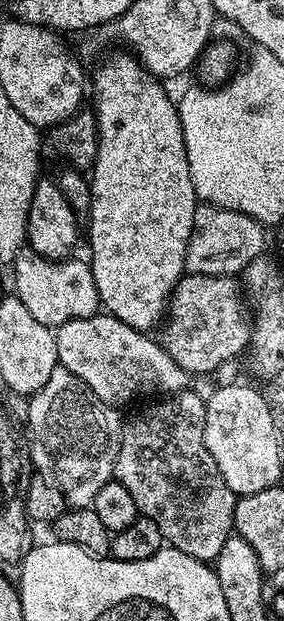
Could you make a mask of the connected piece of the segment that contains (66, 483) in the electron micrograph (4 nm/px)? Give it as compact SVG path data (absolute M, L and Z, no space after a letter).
M55 366L52 374L49 376L49 380L45 380L45 384L40 388L36 394L30 395L29 401L31 402L27 406L27 438L31 441L31 450L29 446L29 462L32 466L35 465L40 475L46 476L55 486L58 487L60 493L63 494L63 498L66 505L71 508L87 508L90 507L93 496L97 496L97 492L106 484L106 482L112 481L115 473L115 461L119 455L119 449L121 448L121 440L123 439L123 422L121 417L119 418L120 411L116 407L111 406L105 400L101 400L96 396L86 384L81 381L77 376L73 376L73 372L69 372L69 368L64 366Z

